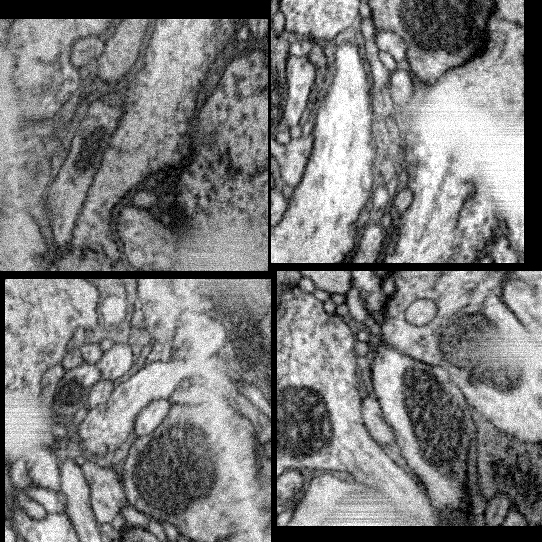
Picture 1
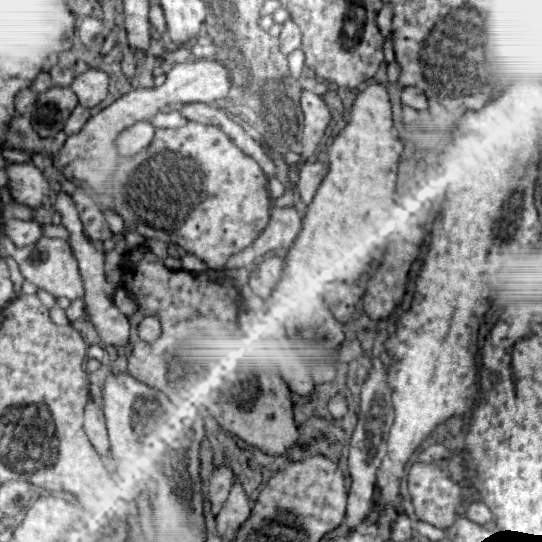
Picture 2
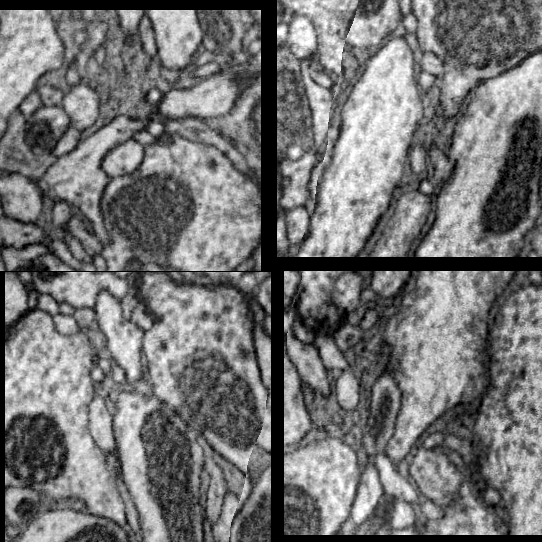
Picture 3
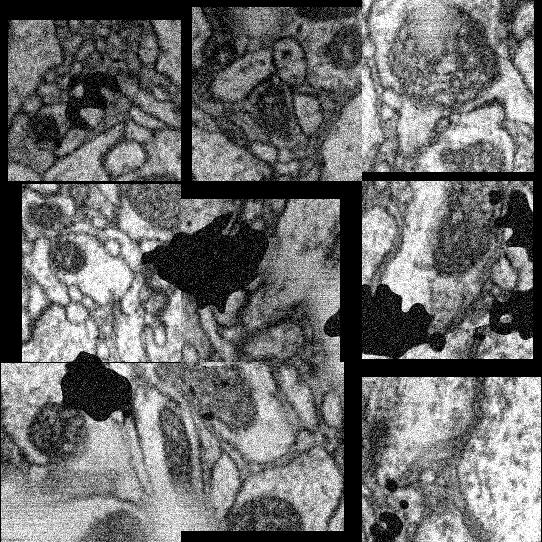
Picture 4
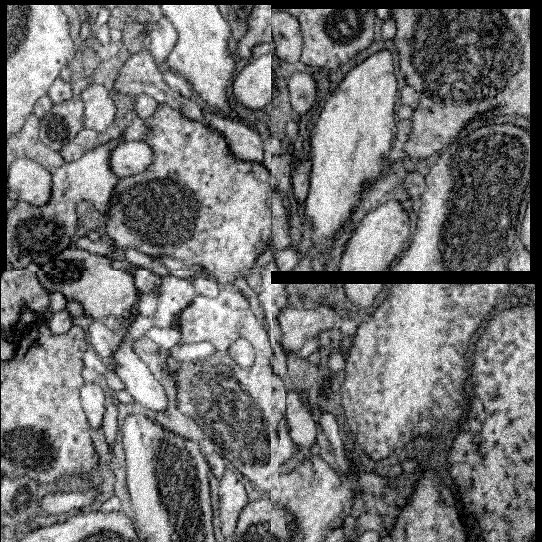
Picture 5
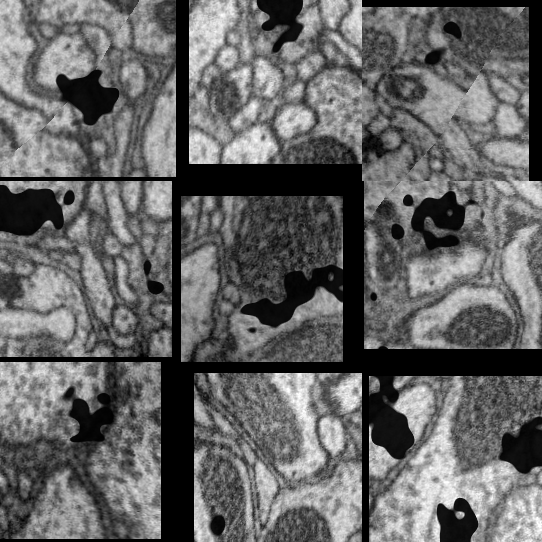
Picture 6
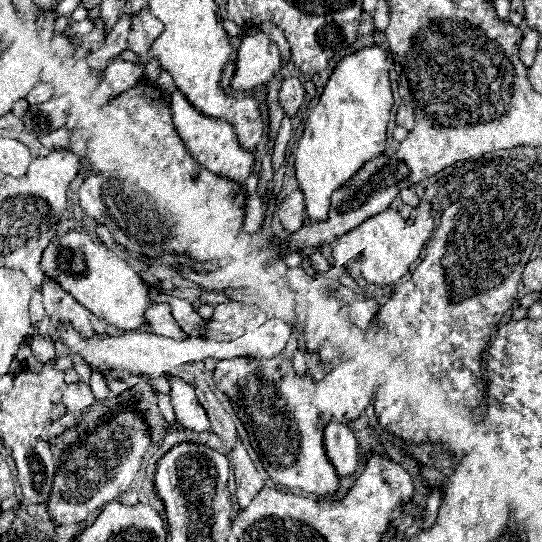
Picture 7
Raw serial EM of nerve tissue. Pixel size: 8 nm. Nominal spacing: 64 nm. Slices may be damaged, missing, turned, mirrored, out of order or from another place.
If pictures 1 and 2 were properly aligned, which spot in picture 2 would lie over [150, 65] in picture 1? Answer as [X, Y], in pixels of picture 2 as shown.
[422, 300]

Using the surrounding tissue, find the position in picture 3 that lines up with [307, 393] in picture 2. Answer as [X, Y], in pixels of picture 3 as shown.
[315, 377]

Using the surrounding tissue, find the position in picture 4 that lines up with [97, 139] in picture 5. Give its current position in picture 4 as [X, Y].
[83, 140]

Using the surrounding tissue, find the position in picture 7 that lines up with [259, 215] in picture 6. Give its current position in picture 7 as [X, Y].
[430, 40]

